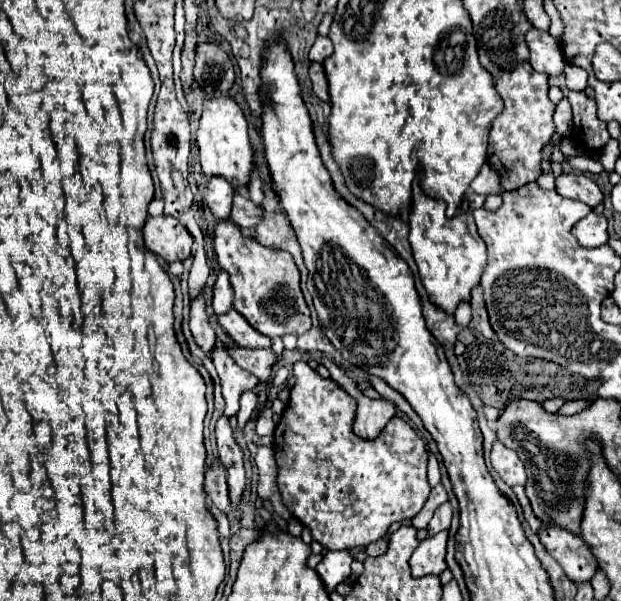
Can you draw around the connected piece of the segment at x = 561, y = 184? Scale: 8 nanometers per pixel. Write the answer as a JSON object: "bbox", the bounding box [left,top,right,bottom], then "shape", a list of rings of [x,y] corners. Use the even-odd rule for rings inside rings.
{"bbox":[556,173,604,207],"shape":[[[562,173],[560,177],[556,177],[556,193],[566,199],[582,201],[588,207],[596,207],[604,199],[600,187],[582,173]]]}

